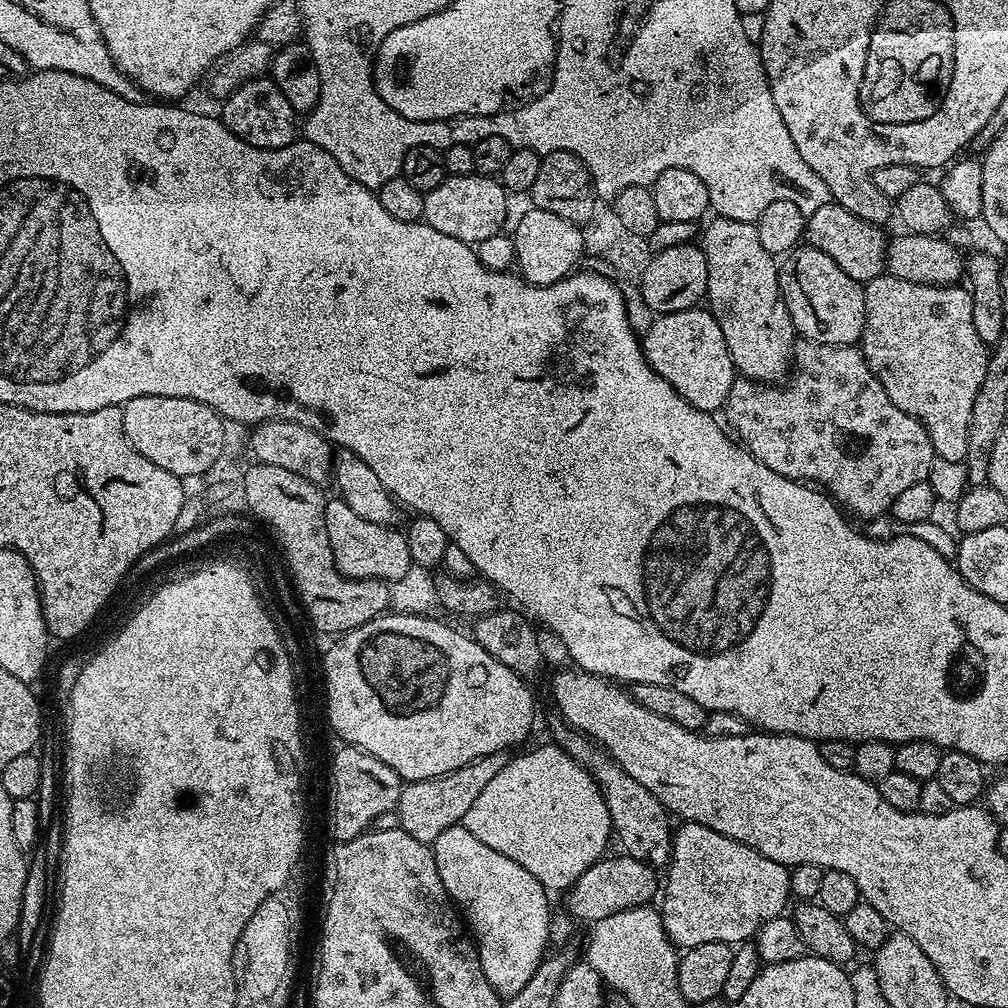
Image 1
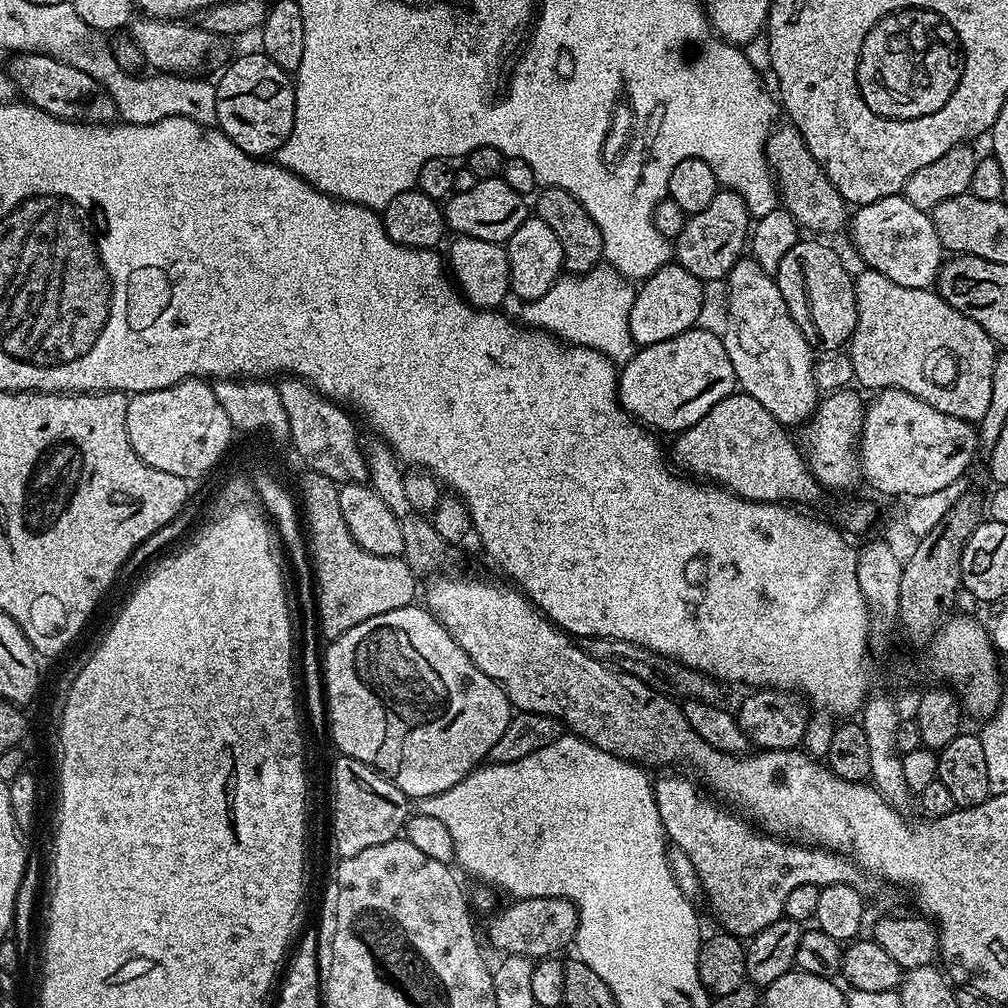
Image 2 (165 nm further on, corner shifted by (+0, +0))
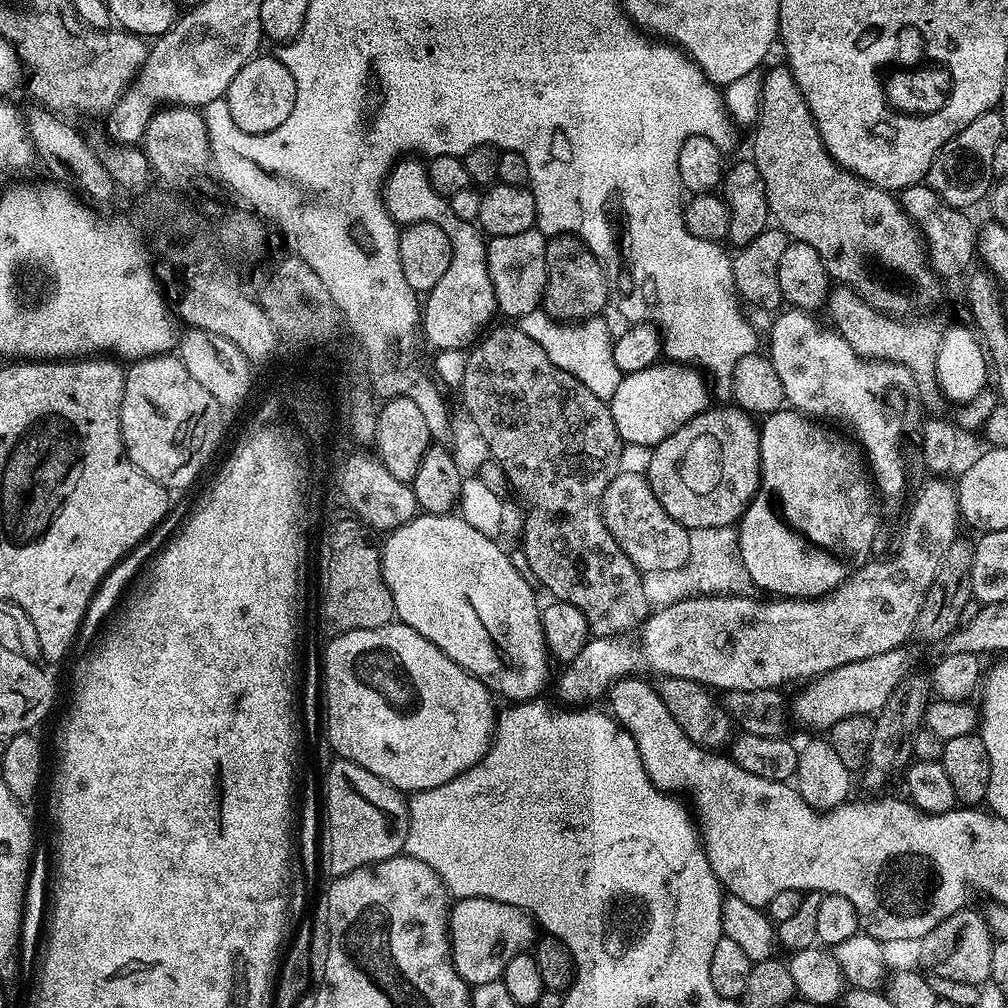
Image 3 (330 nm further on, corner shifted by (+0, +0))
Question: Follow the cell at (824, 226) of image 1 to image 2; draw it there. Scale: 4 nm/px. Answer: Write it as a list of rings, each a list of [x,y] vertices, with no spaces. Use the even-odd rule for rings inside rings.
[[[904,195],[878,198],[878,202],[867,201],[851,213],[850,232],[852,228],[852,244],[856,252],[865,260],[867,267],[878,274],[886,274],[890,282],[898,282],[898,286],[931,289],[936,277],[940,275],[940,266],[946,259],[942,242],[938,238],[938,230],[934,230],[934,222],[929,213],[918,210],[918,206],[906,199]]]

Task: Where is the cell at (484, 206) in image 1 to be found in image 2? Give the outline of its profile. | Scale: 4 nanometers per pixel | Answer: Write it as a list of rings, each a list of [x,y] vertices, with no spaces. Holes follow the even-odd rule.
[[[503,178],[495,180],[477,180],[470,190],[453,192],[447,197],[443,205],[444,222],[457,237],[469,236],[482,239],[485,242],[503,245],[507,242],[514,230],[522,226],[524,220],[529,219],[530,204],[525,197],[518,195],[510,186],[506,186]]]

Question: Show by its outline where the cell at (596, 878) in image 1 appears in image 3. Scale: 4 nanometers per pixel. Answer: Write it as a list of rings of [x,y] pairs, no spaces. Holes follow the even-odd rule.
[[[481,896],[457,899],[448,913],[448,939],[452,942],[452,961],[458,974],[470,986],[501,979],[510,958],[529,951],[538,928],[523,908]]]

